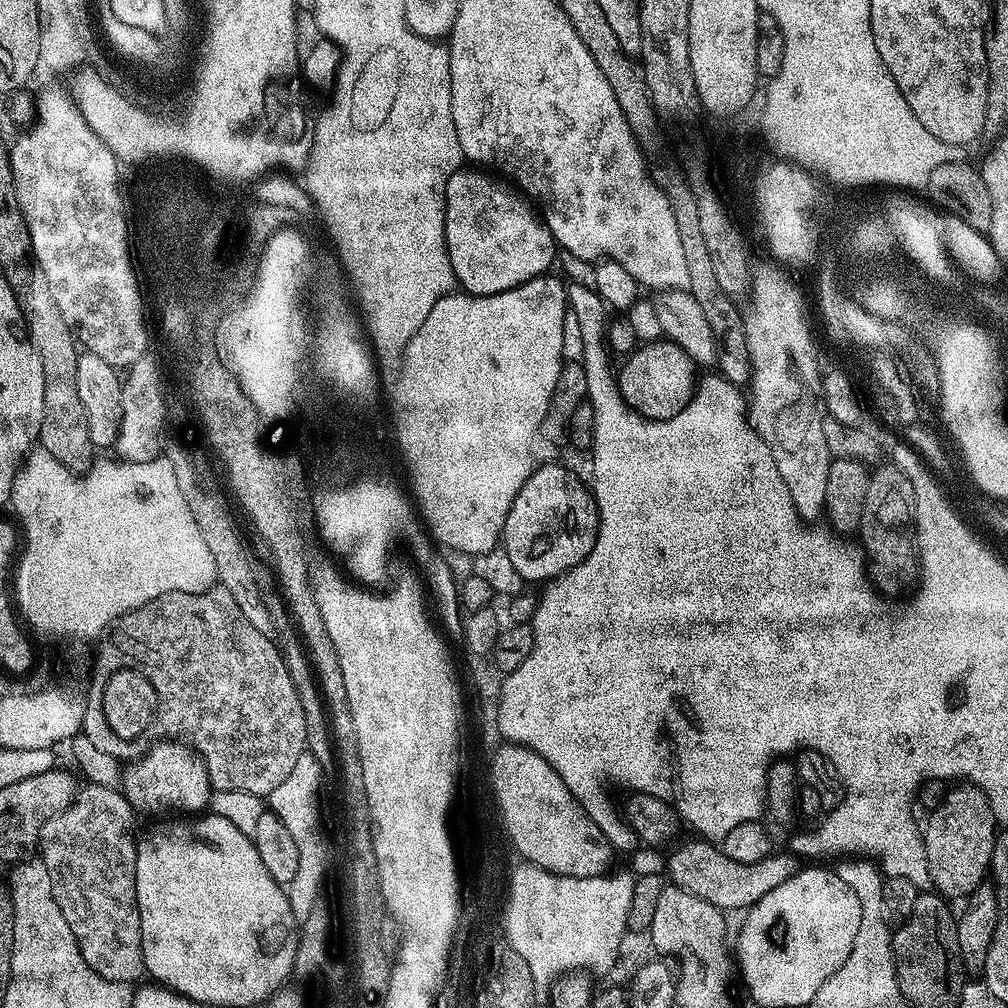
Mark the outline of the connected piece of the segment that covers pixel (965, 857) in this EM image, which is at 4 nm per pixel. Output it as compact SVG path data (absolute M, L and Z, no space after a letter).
M957 783L944 793L944 803L931 809L928 825L923 825L924 859L932 888L945 898L967 898L985 883L992 867L998 835L996 815L987 794L976 784Z

